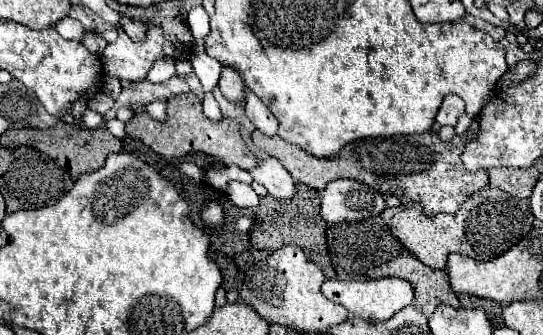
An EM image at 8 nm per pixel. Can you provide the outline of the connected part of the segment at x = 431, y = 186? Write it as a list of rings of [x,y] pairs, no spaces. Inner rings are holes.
[[[428,130],[414,136],[394,136],[394,138],[366,138],[350,142],[336,154],[336,158],[316,158],[306,154],[298,146],[282,140],[280,136],[264,136],[262,132],[252,134],[252,144],[262,154],[274,156],[280,164],[294,174],[296,180],[308,184],[310,188],[324,188],[328,182],[338,178],[352,178],[372,186],[382,196],[396,196],[402,204],[420,206],[424,216],[432,218],[440,212],[454,214],[460,204],[476,190],[488,184],[488,172],[466,170],[462,162],[462,152],[466,148],[466,134],[454,136],[452,142],[442,142],[436,132]]]

